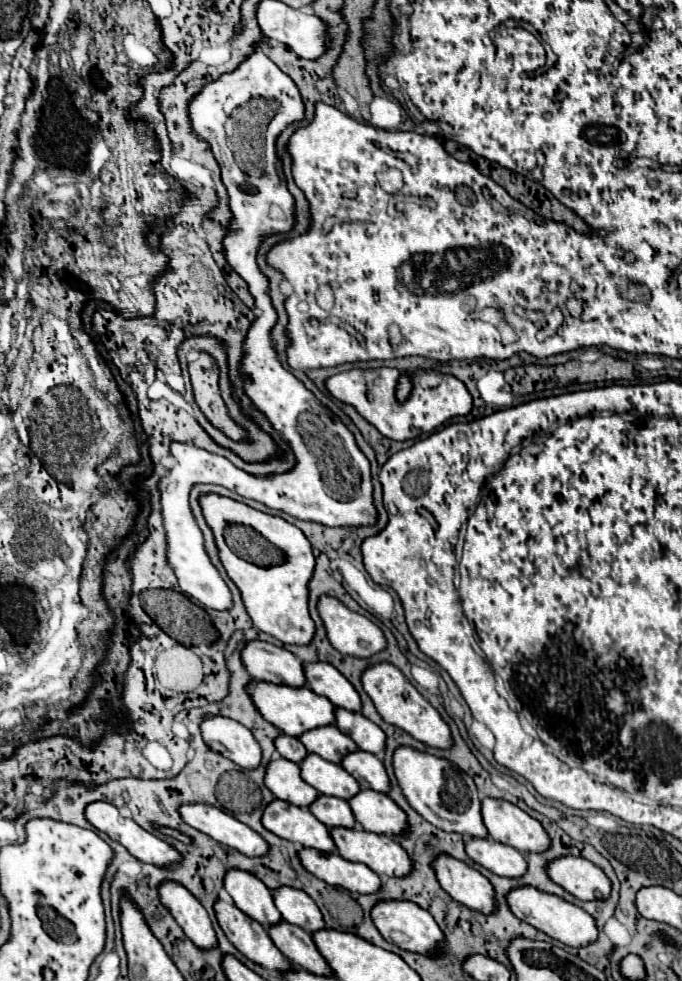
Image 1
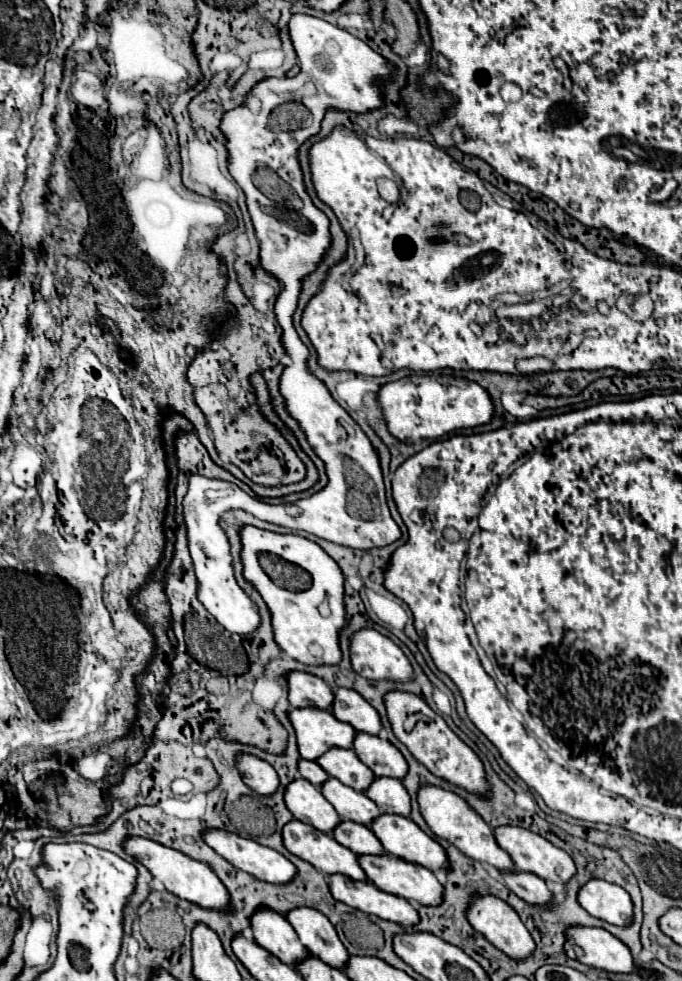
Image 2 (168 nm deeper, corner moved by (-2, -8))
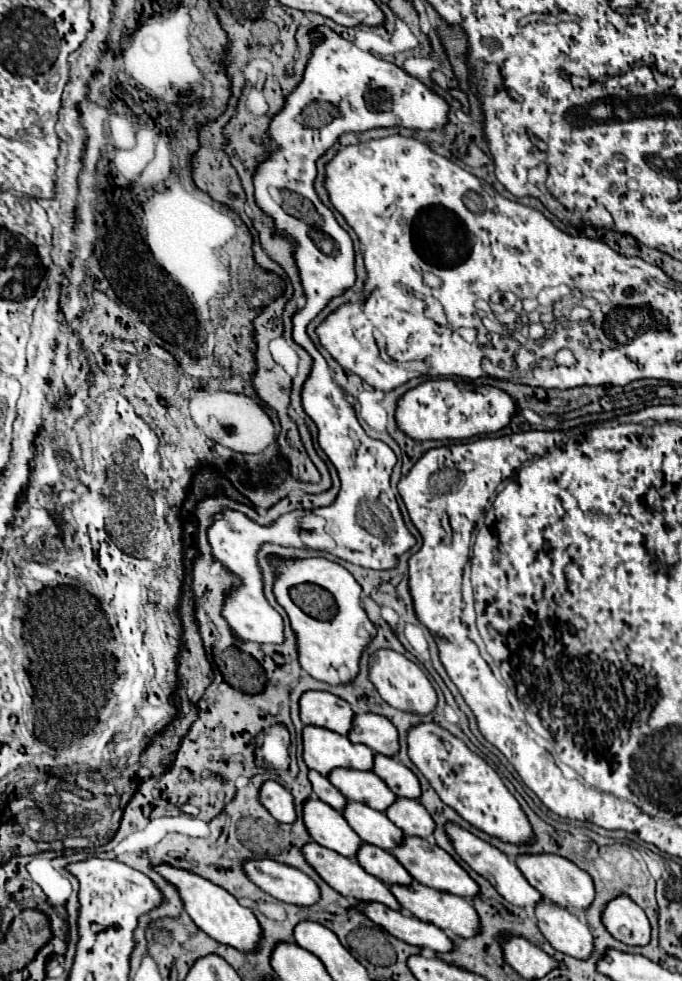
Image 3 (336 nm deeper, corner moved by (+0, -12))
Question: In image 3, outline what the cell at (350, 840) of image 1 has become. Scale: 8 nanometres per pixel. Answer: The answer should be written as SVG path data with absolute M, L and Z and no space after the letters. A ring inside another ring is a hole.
M413 881L411 885L389 885L389 891L395 895L395 899L399 901L399 905L409 911L411 915L415 915L421 921L429 921L445 931L451 931L457 937L471 937L477 933L479 929L479 919L477 913L473 909L473 905L469 901L465 901L463 897L455 897L453 893L443 893L439 889L431 889L427 885L421 885L417 881Z

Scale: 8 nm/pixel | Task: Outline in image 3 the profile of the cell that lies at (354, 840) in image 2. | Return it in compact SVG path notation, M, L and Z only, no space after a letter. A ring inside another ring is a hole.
M361 843L357 851L357 863L371 873L373 877L381 879L383 883L399 883L399 885L409 885L413 879L405 871L405 867L385 849L371 845L371 843Z

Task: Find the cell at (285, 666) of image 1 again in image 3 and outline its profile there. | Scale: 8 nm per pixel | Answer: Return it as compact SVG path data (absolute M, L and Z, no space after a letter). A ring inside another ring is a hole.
M305 691L299 699L299 715L305 725L317 725L347 735L355 713L347 701L333 693Z

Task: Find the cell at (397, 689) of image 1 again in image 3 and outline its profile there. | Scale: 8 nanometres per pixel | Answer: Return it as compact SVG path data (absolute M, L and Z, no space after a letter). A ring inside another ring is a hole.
M431 721L413 725L407 731L407 755L439 793L443 803L453 807L467 823L509 843L527 843L533 839L533 831L525 813L521 811L517 799L503 785L499 775L447 729Z

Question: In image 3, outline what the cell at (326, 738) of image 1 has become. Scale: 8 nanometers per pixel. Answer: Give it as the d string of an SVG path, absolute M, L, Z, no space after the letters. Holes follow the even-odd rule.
M333 769L329 773L329 781L349 799L365 803L373 809L387 809L395 795L391 789L373 773L373 771L357 771L357 769Z

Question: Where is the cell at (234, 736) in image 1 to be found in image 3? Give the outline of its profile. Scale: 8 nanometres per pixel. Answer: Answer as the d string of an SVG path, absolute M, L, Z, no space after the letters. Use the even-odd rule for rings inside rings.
M265 781L259 789L259 801L261 805L277 819L283 823L295 821L295 807L293 807L293 797L291 793L281 787L277 781Z

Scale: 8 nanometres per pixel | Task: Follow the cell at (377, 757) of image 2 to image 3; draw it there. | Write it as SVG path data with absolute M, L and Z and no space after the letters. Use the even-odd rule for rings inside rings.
M375 753L373 773L375 773L377 777L381 777L395 795L419 799L419 795L421 795L419 779L415 777L415 773L413 773L411 769L407 769L405 765L401 765L401 763L395 761L393 757Z

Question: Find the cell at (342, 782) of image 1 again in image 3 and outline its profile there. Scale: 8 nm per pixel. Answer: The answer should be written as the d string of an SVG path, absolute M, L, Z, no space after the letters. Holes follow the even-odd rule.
M347 801L343 817L363 841L379 845L385 851L391 851L403 837L403 831L395 823L391 823L385 813L371 809L363 803Z

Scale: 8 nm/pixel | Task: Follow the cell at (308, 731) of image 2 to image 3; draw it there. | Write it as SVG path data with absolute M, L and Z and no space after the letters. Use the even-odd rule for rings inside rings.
M303 727L303 761L309 769L319 771L321 775L329 775L333 767L351 767L361 771L371 771L373 751L363 743L349 743L347 737L315 727Z

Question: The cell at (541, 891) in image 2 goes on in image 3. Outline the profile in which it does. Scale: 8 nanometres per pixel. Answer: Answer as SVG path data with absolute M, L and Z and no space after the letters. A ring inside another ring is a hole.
M545 897L535 905L533 913L541 933L553 945L553 949L577 959L587 959L591 955L593 937L589 927L579 917Z

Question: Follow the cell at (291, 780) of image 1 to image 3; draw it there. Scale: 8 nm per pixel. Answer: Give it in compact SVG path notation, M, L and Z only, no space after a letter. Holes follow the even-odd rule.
M309 797L303 801L303 823L313 841L337 851L339 855L355 859L355 849L361 845L359 835L347 825L345 817L337 809L321 799Z

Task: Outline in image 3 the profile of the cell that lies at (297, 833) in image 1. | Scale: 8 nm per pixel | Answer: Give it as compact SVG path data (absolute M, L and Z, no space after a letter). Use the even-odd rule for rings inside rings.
M311 841L311 843L305 843L301 847L301 853L305 857L305 861L319 873L319 877L331 885L335 891L339 891L341 895L345 897L353 897L353 899L363 899L363 901L379 901L391 909L401 909L397 899L391 895L391 891L387 889L387 885L383 881L379 881L377 877L371 877L369 873L363 873L363 869L359 869L359 863L355 863L353 859L349 857L343 857L327 847L321 847L319 843Z

